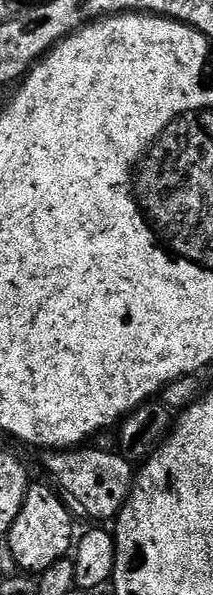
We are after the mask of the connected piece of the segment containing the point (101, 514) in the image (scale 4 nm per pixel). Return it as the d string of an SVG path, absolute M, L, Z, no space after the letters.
M94 446L47 451L46 472L51 476L49 479L60 493L62 501L75 517L87 516L90 522L110 522L117 518L126 505L136 472L125 455L90 447Z

